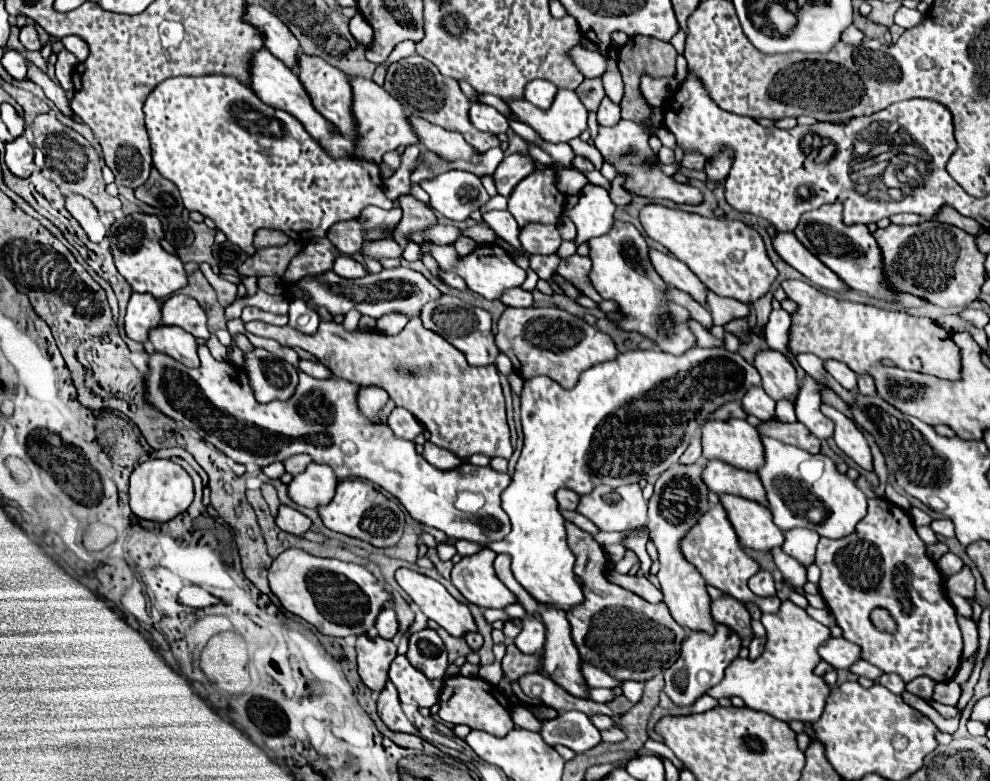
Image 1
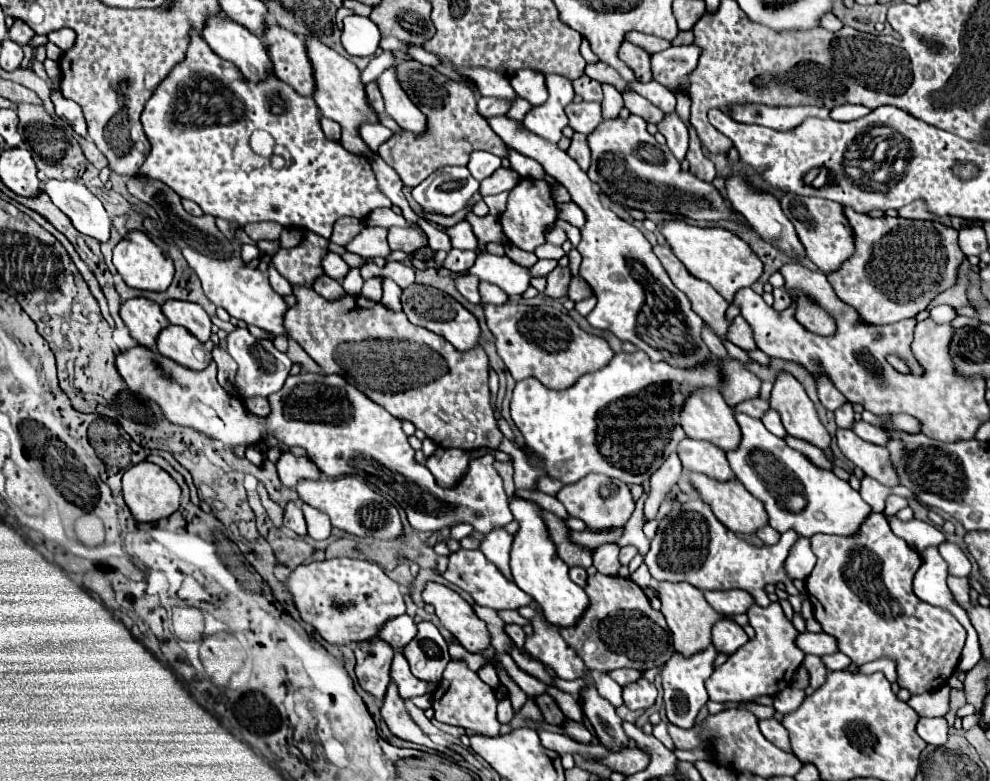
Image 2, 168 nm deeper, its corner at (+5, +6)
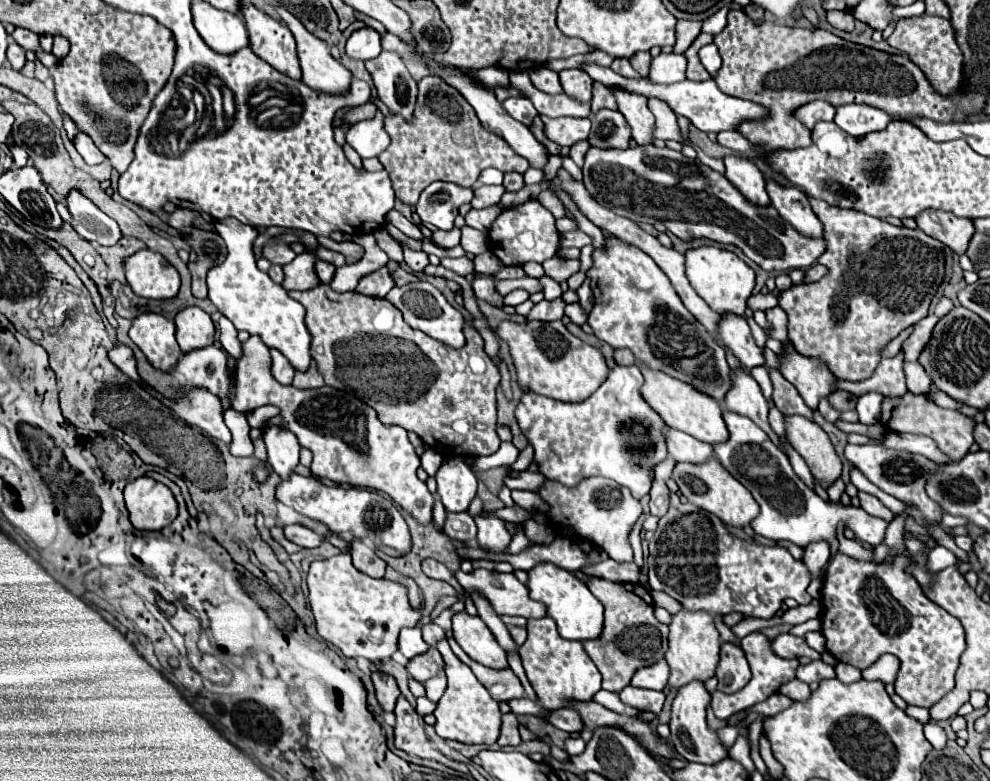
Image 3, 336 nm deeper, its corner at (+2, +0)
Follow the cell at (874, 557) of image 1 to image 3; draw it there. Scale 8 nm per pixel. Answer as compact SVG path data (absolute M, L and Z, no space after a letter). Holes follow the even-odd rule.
M894 515L892 523L888 525L884 545L892 547L892 563L870 563L870 561L858 561L846 555L836 555L830 561L828 573L824 577L824 589L822 589L822 633L826 637L826 649L836 657L836 661L848 663L860 671L870 667L874 661L878 661L880 655L892 653L900 659L900 669L894 681L896 693L908 703L918 707L932 707L938 703L948 691L954 689L954 673L958 669L958 659L962 651L966 649L964 643L964 631L958 619L954 619L950 613L946 613L936 603L930 603L926 599L922 587L918 587L918 581L912 579L912 575L906 575L904 567L910 563L910 555L904 547L904 517Z

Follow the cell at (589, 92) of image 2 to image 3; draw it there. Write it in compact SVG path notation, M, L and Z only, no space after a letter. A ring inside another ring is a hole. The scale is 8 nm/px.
M594 83L592 87L592 111L600 111L600 109L618 109L616 105L616 97L608 87L602 87L602 83Z

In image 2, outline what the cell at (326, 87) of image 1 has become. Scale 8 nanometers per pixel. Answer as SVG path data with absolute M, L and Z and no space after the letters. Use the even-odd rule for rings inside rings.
M269 19L265 43L275 65L275 75L287 85L291 85L299 95L313 97L315 73L313 63L307 55L305 41L299 35L279 27L273 19Z

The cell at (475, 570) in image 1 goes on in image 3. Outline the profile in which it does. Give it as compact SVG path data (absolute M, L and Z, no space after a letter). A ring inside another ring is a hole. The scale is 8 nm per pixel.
M458 569L454 575L468 593L482 591L498 615L520 615L526 619L546 617L546 605L530 599L528 587L522 585L512 573L498 573L488 569L464 573Z

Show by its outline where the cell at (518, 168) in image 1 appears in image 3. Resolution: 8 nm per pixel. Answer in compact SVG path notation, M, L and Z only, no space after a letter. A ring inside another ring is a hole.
M478 185L474 189L474 199L472 199L472 207L474 209L484 209L484 207L490 207L490 205L498 205L502 193L506 189L502 185Z

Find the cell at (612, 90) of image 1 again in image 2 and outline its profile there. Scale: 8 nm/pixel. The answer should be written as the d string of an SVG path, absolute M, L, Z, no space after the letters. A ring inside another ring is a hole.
M603 85L603 119L613 119L619 115L619 109L623 107L623 97L613 85Z

